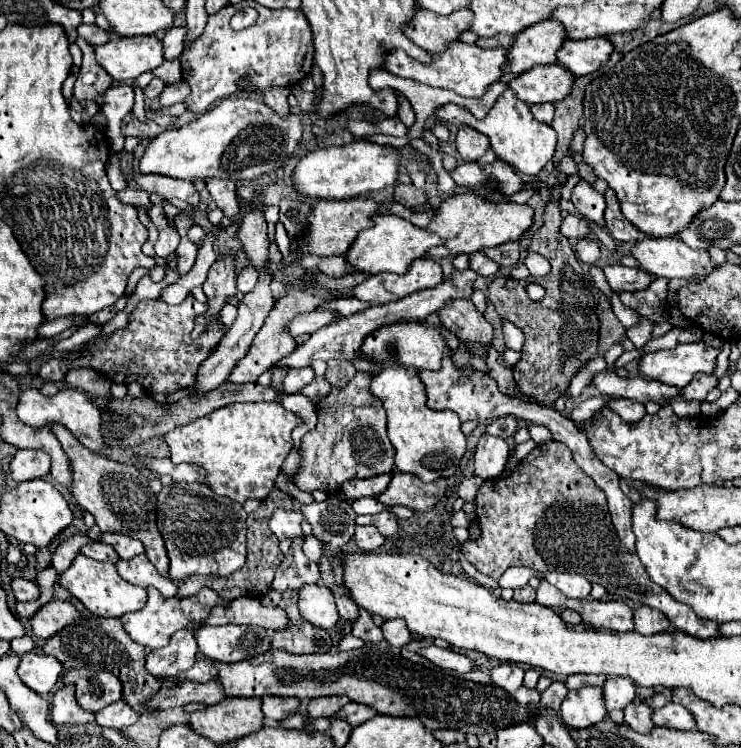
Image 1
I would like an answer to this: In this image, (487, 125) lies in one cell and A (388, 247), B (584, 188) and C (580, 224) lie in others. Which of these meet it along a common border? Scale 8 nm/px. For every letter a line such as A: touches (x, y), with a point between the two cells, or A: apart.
A: apart
B: apart
C: apart

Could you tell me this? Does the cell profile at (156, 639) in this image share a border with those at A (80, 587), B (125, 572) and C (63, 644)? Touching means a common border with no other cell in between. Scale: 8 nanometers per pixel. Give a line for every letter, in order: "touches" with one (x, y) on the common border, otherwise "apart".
A: touches (139, 609)
B: touches (160, 592)
C: touches (129, 635)

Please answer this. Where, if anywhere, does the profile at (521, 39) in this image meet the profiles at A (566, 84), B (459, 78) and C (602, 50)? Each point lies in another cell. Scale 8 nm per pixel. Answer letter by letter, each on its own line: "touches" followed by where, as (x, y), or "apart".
A: touches (536, 66)
B: touches (507, 58)
C: touches (559, 49)

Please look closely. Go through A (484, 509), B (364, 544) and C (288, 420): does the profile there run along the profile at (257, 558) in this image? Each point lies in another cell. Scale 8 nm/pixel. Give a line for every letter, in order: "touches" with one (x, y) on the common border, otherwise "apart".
A: apart
B: apart
C: touches (269, 493)

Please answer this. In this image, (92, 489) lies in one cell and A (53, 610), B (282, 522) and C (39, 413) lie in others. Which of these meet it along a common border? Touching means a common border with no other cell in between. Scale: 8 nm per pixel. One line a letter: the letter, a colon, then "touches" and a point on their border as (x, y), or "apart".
A: apart
B: apart
C: touches (74, 436)

